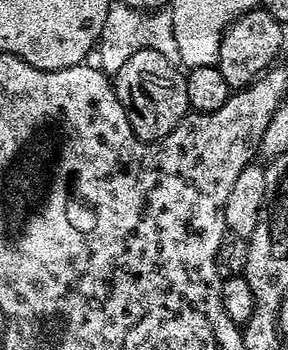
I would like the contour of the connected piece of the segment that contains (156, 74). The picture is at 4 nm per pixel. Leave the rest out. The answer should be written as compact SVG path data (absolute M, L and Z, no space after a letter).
M151 48L130 55L121 69L113 74L112 82L119 102L127 110L131 129L144 142L164 138L190 111L185 72L159 51Z

